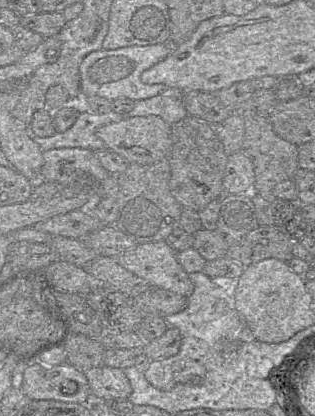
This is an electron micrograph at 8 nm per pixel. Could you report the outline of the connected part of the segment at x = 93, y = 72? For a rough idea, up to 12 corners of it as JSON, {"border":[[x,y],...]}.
{"border":[[171,43],[89,53],[80,64],[82,97],[133,101],[167,93],[142,73]]}

